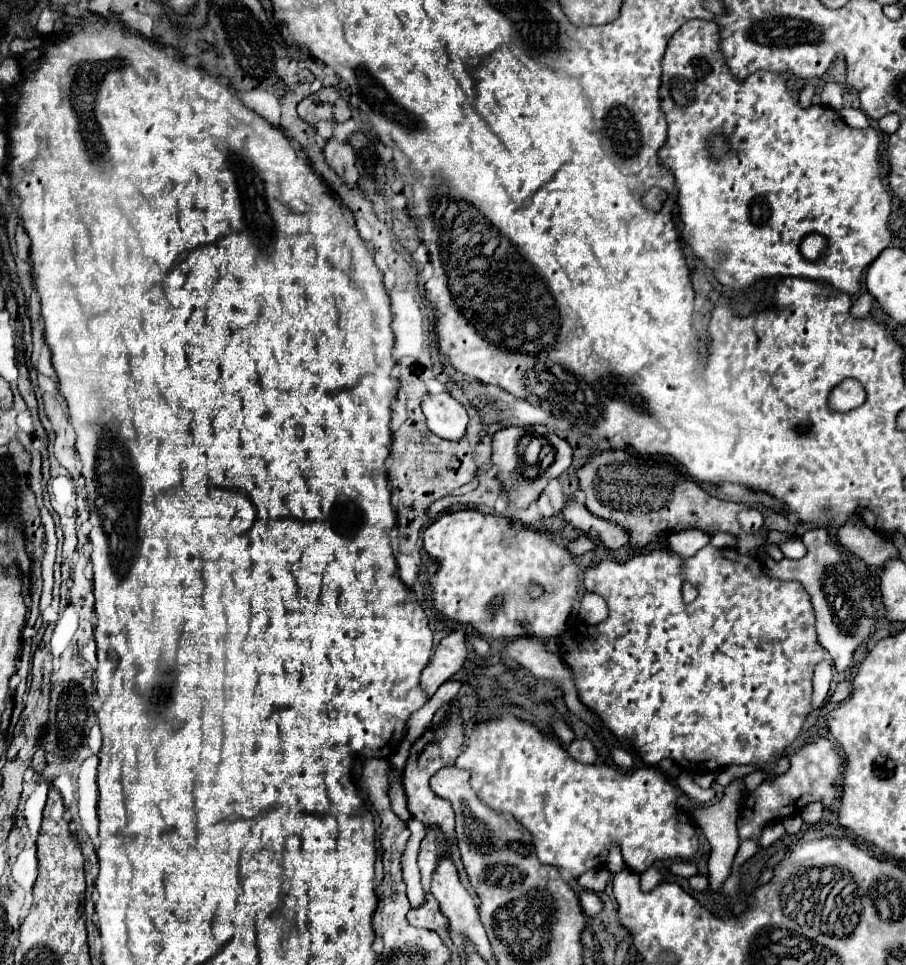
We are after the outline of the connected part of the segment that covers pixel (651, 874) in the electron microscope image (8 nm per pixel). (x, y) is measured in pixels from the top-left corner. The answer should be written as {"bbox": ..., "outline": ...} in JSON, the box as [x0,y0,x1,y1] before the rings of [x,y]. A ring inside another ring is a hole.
{"bbox":[641,867,661,891],"outline":[[[649,867],[643,875],[641,875],[641,889],[643,891],[651,891],[659,885],[661,881],[661,871],[657,867]]]}

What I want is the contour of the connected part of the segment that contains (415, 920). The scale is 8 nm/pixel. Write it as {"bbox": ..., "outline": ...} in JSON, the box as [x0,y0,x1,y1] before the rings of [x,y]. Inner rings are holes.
{"bbox":[407,887,447,931],"outline":[[[423,887],[423,891],[425,891],[425,903],[417,909],[411,909],[407,913],[407,921],[415,927],[427,927],[427,929],[433,929],[433,931],[447,929],[447,921],[439,911],[437,901],[431,897],[431,891],[425,889],[425,887]]]}

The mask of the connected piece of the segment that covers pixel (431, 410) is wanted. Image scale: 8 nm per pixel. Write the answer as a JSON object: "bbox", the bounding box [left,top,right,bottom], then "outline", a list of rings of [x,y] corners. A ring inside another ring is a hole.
{"bbox":[421,393,469,441],"outline":[[[449,393],[427,395],[421,407],[427,417],[427,427],[437,437],[443,437],[449,441],[463,439],[469,417],[465,407],[457,399],[453,399]]]}

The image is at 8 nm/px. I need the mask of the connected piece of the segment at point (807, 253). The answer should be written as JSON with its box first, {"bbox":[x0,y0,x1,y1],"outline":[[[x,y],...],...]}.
{"bbox":[800,233,827,261],"outline":[[[811,233],[803,239],[800,245],[800,251],[803,253],[805,259],[811,259],[811,261],[817,261],[825,255],[827,251],[827,239],[823,235],[817,235],[817,233]]]}

